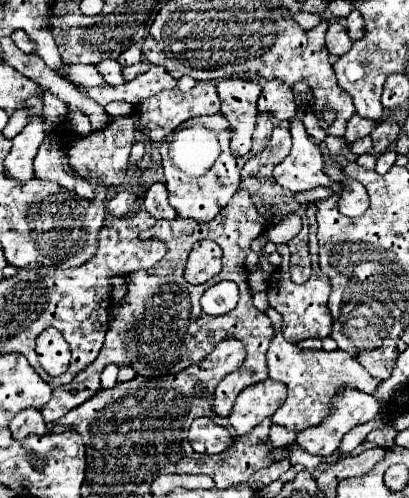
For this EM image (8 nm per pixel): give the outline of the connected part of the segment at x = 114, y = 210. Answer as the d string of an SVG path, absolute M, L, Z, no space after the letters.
M120 191L120 193L116 193L116 195L108 201L106 209L108 209L108 213L110 213L110 215L114 215L114 217L126 217L126 215L130 215L130 213L136 213L136 211L138 211L136 199L138 199L138 195L136 195L136 193Z

